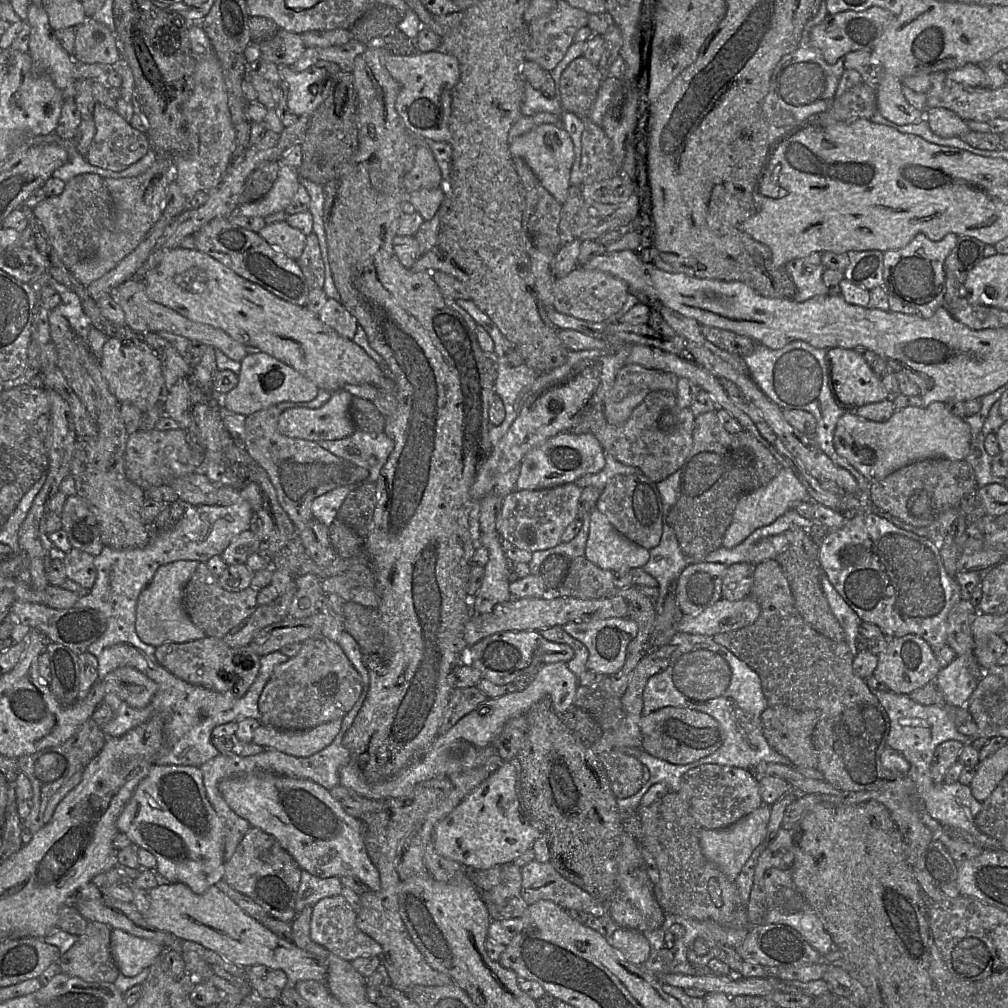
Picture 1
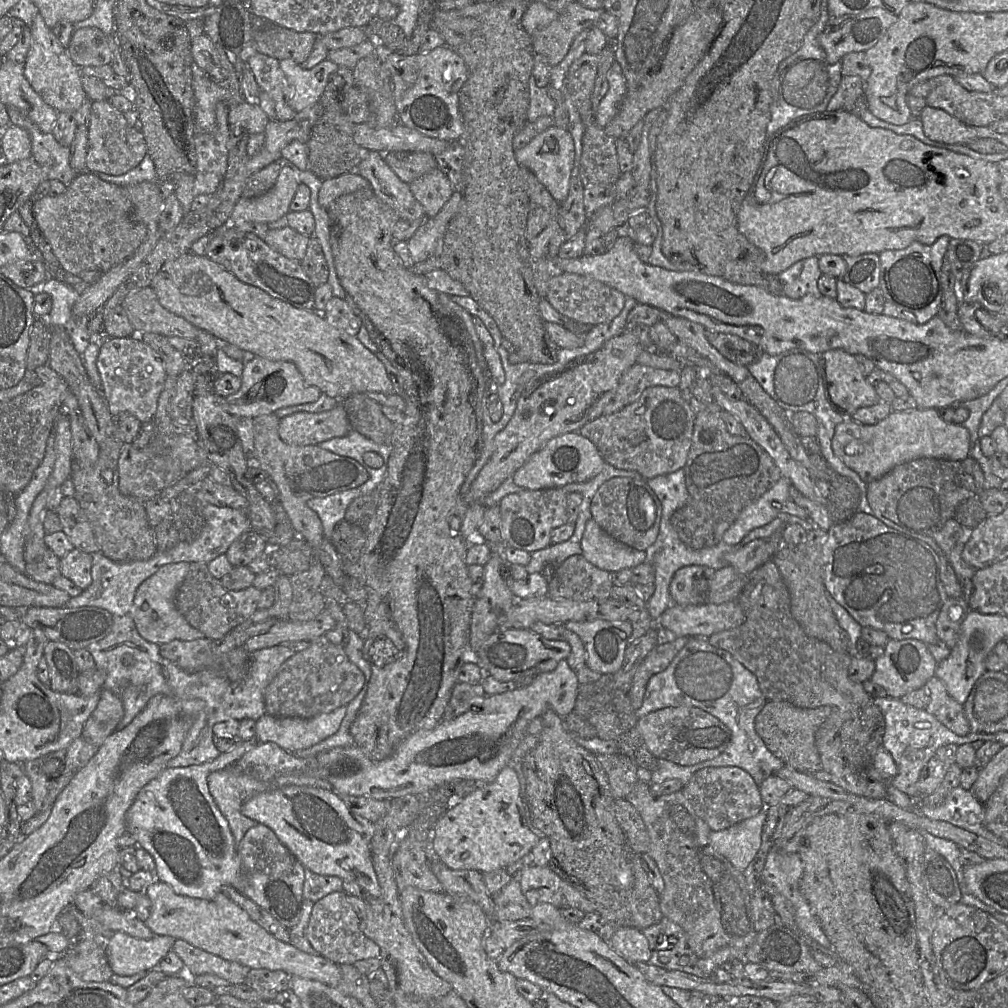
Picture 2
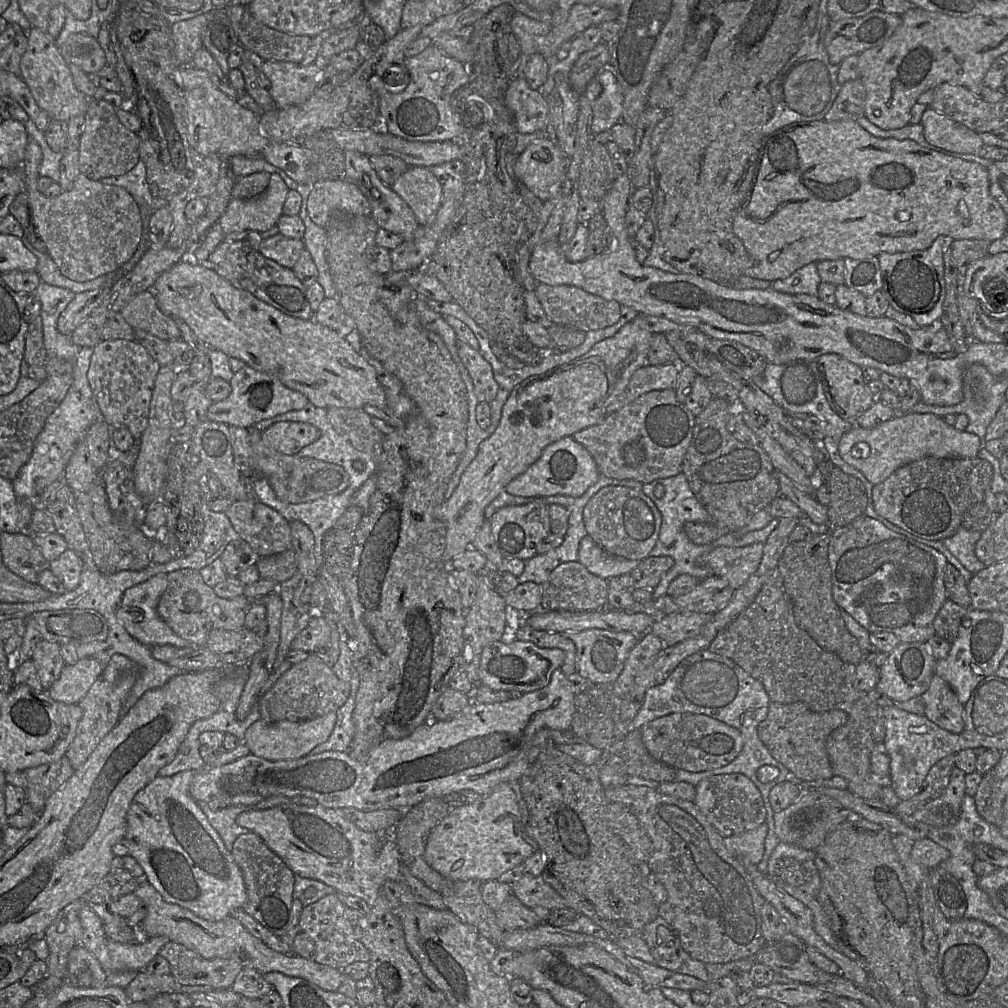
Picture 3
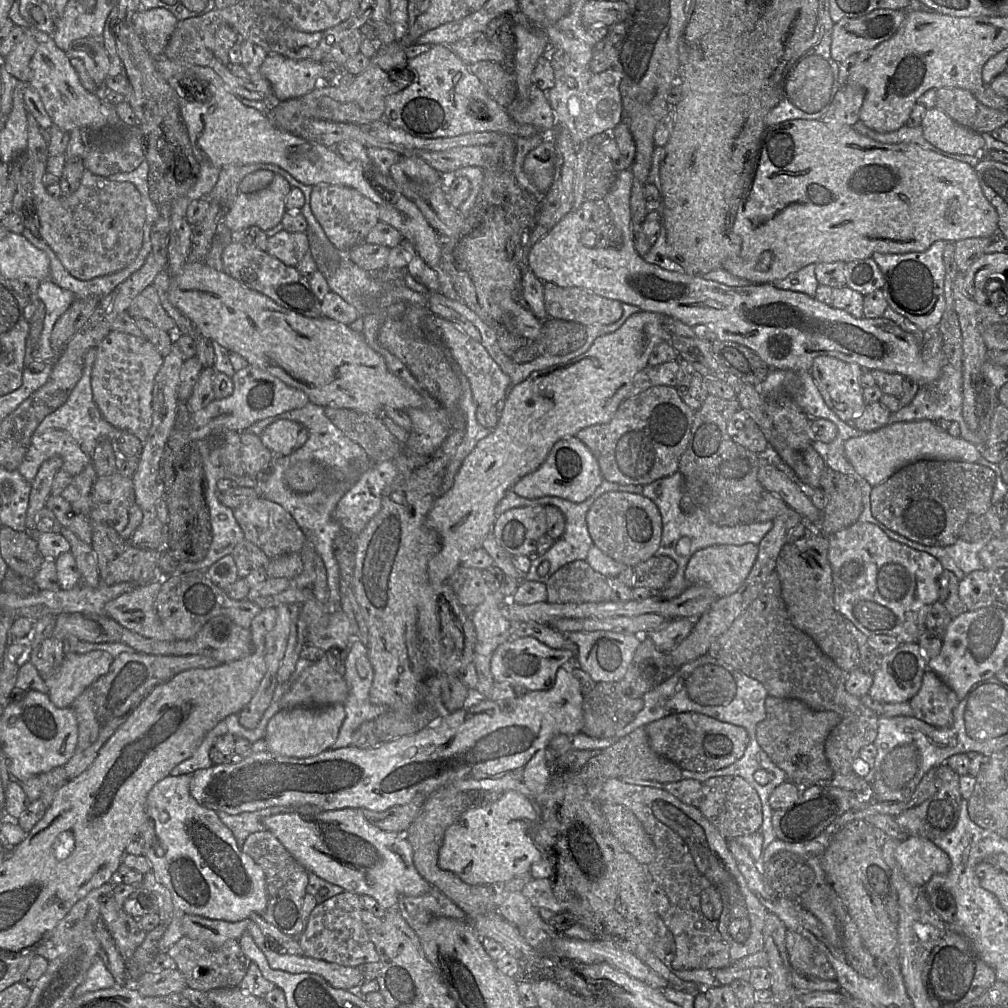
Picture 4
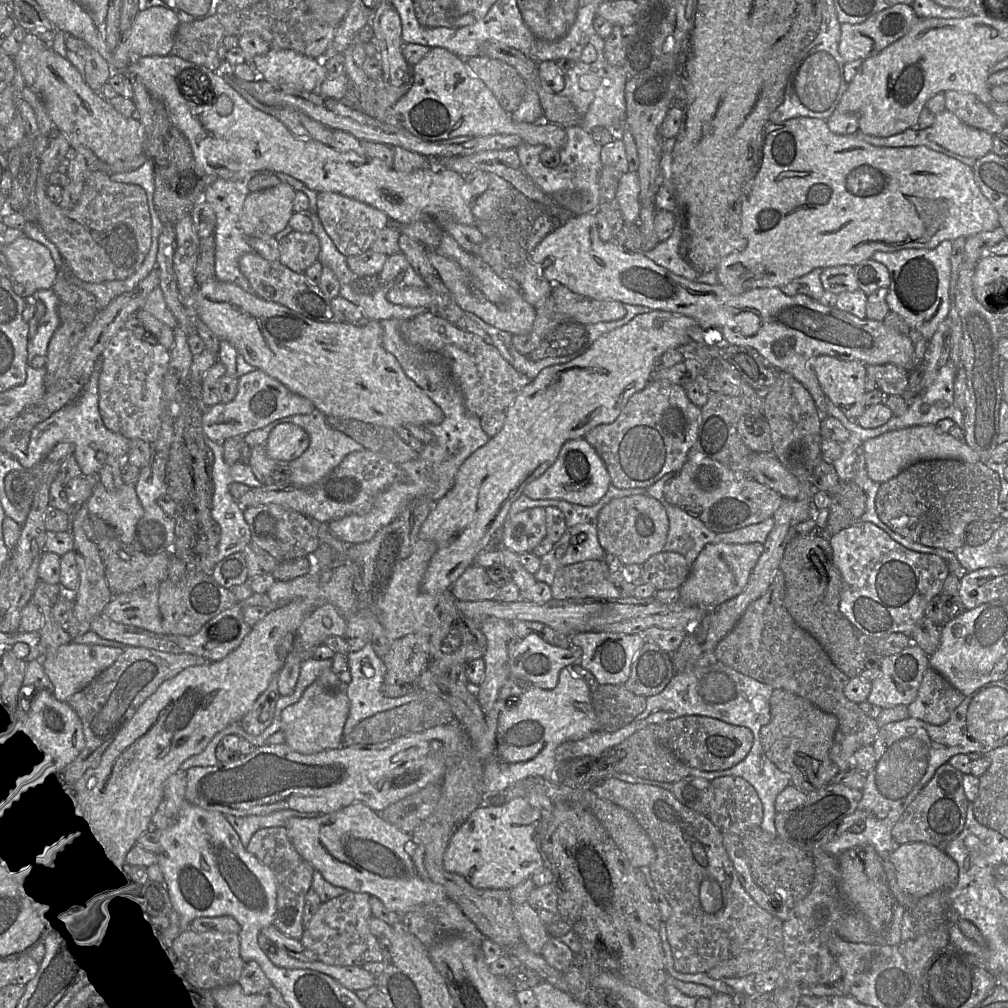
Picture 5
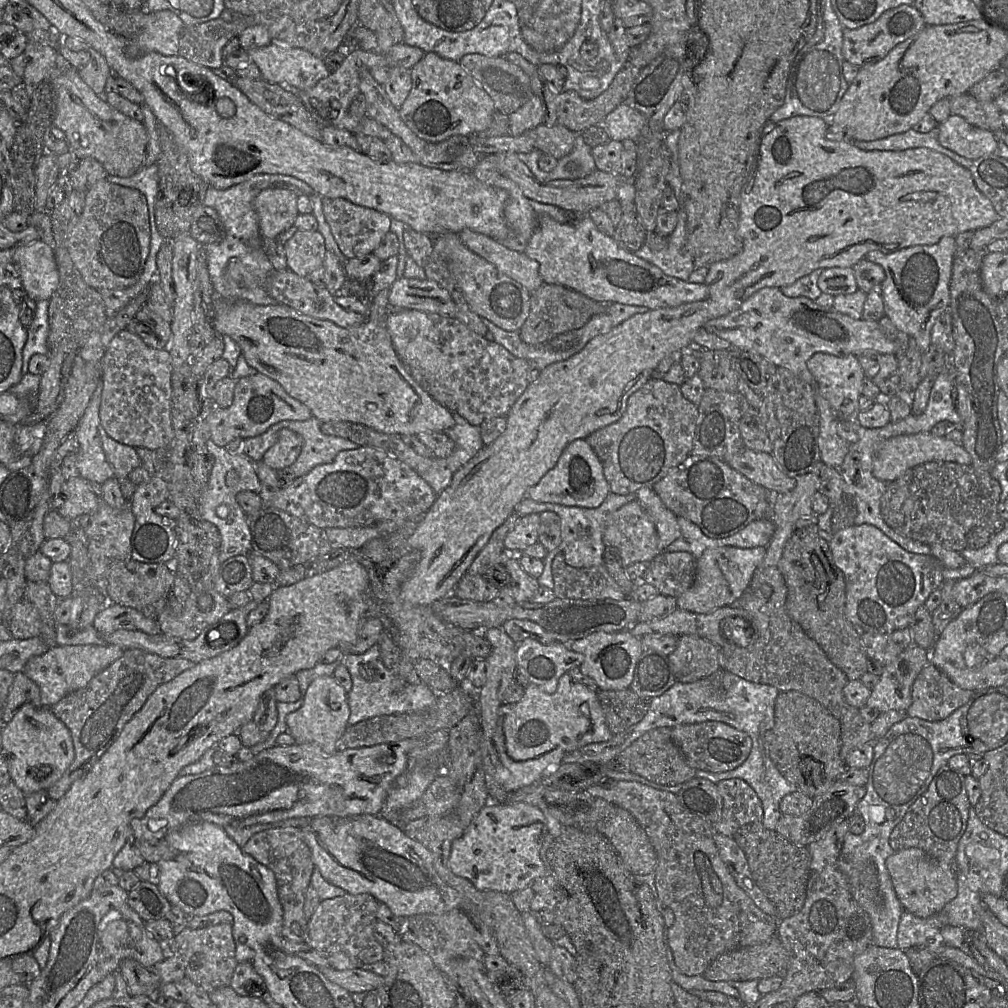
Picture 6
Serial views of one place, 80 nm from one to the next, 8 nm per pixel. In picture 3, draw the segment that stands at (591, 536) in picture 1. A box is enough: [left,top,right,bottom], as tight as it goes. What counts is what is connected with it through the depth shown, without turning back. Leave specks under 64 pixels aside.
[578,535,641,578]

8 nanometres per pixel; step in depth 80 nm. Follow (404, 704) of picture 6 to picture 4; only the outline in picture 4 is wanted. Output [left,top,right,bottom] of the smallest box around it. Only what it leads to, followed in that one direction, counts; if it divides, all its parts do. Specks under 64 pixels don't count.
[333,638,388,749]

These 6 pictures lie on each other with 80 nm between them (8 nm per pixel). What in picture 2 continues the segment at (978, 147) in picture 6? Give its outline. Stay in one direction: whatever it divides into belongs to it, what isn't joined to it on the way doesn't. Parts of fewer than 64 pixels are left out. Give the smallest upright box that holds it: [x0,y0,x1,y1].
[919,106,976,144]

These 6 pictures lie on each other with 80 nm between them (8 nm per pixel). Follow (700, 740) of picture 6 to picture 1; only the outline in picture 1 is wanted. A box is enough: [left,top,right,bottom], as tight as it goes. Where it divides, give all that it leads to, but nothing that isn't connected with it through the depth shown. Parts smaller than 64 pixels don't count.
[641,707,723,764]

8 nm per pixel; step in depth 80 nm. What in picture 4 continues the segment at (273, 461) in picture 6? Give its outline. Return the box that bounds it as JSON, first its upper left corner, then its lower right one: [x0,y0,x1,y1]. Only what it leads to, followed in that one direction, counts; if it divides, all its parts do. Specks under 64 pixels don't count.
[261,420,310,457]

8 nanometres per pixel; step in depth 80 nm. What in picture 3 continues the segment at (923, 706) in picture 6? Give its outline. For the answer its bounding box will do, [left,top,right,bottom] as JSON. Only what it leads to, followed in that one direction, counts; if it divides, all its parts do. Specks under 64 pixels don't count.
[920,674,963,733]

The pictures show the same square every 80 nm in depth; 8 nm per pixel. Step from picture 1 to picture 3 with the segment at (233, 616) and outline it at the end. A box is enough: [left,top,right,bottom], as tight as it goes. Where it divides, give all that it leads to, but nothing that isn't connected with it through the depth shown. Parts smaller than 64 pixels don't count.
[157,569,253,647]

